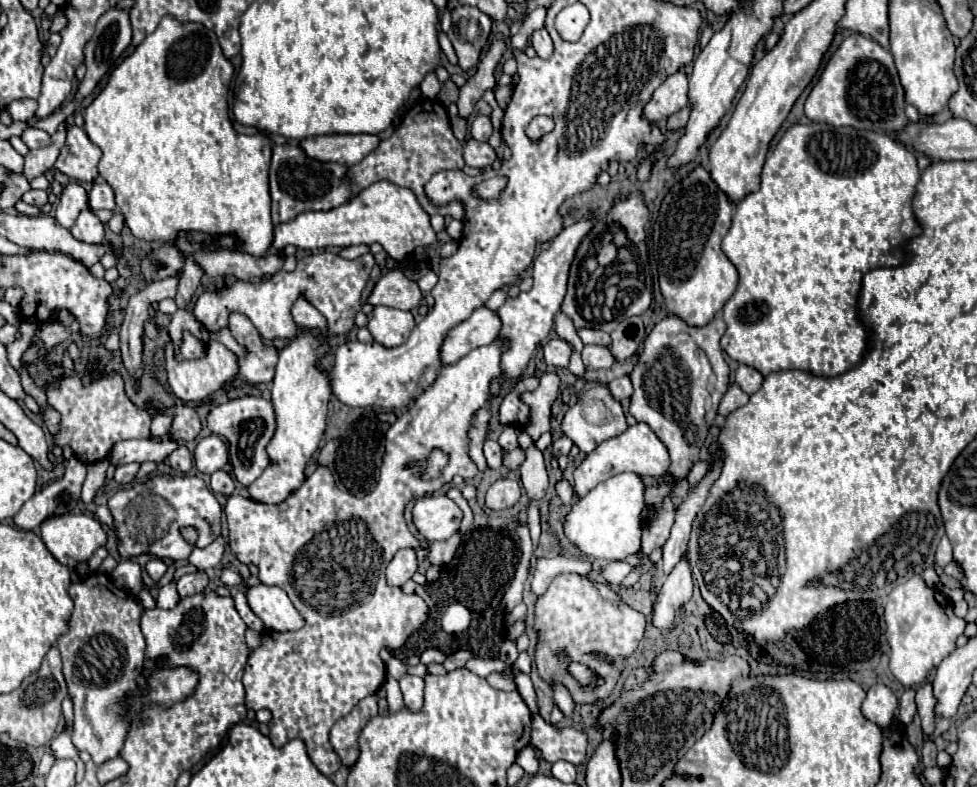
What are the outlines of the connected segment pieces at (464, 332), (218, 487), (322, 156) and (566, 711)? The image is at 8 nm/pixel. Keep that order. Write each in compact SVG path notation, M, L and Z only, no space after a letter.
M487 307L475 309L473 315L467 321L459 323L443 343L443 363L457 363L471 349L491 343L495 339L495 333L499 333L499 317L495 317L495 311Z
M215 471L215 473L211 475L211 489L213 489L215 493L223 493L223 495L229 497L229 495L233 493L233 489L235 489L231 475L225 473L225 471Z
M323 135L305 137L297 145L311 159L353 167L367 153L371 153L377 147L377 143L379 139L375 135Z
M555 687L553 697L555 697L555 703L557 703L559 711L561 711L565 717L571 717L571 715L573 715L573 709L575 709L575 703L573 703L571 695L567 693L567 689L565 689L565 687Z

